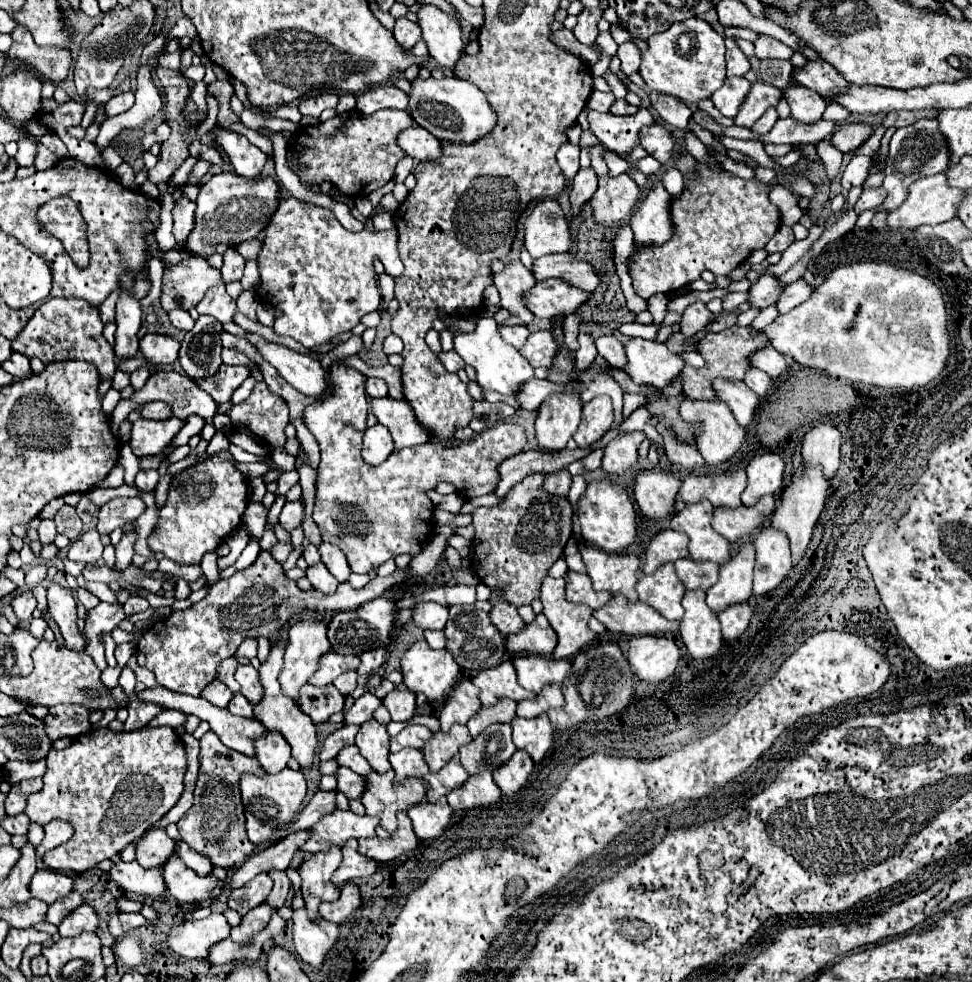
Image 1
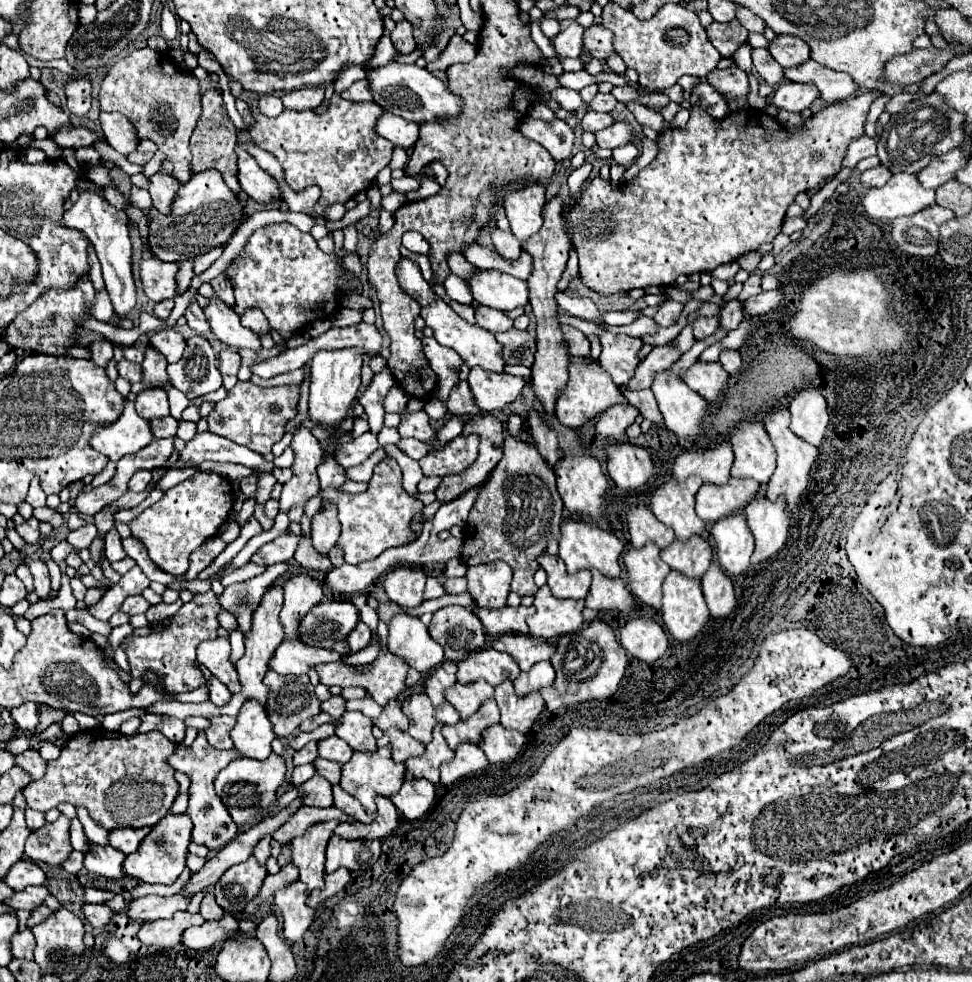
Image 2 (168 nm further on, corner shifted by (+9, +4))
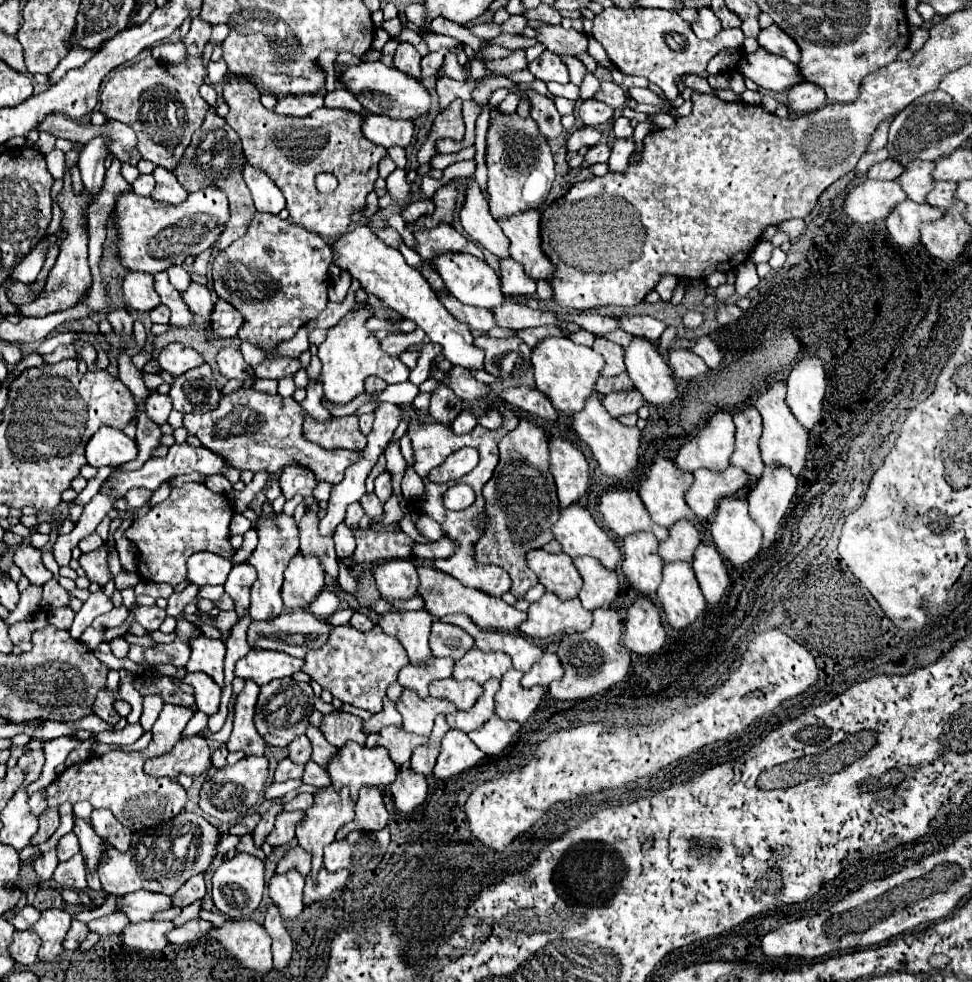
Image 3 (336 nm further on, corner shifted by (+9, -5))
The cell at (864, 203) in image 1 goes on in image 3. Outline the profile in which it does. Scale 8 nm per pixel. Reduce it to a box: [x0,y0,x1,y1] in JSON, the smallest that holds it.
[868,159,904,181]

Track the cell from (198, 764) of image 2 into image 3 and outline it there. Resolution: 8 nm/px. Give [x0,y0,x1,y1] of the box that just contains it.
[144,735,212,777]

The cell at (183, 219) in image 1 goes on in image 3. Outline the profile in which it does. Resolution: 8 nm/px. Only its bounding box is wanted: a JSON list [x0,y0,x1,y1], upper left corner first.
[150,167,188,203]

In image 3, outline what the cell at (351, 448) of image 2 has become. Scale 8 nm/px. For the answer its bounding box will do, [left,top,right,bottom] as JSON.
[184,389,362,483]

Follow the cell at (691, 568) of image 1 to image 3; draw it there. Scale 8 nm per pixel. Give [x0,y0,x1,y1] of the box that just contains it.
[658,521,700,563]

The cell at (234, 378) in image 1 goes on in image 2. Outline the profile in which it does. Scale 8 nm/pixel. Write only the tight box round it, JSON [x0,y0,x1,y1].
[220,350,240,376]

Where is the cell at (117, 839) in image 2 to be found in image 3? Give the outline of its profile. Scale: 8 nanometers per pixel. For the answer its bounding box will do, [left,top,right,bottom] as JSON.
[92,809,132,851]

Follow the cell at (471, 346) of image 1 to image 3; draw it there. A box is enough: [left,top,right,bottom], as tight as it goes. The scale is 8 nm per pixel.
[332,225,484,371]

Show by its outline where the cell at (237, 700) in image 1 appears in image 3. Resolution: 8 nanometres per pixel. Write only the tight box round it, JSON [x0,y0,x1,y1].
[182,673,220,715]

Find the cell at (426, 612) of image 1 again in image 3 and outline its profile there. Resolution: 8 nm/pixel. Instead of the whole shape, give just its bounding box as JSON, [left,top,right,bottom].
[374,559,420,601]

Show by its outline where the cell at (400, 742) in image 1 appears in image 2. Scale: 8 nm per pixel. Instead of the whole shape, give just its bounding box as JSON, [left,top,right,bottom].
[372,700,408,732]

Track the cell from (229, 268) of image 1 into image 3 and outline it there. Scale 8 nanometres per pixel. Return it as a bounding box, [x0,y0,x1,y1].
[210,299,242,337]

